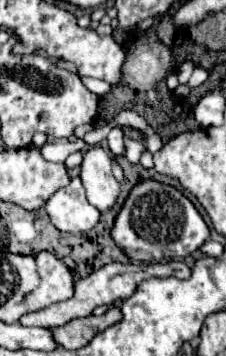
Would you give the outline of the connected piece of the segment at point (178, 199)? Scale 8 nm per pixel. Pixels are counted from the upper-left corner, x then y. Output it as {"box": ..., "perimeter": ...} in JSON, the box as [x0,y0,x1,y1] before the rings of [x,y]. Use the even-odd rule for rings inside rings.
{"box":[112,181,210,263],"perimeter":[[[144,181],[132,189],[124,207],[116,215],[112,239],[132,261],[156,263],[194,253],[210,239],[210,229],[196,207],[180,191],[158,181]]]}

